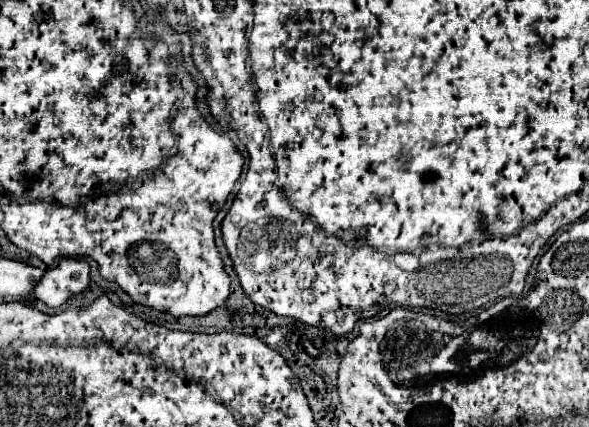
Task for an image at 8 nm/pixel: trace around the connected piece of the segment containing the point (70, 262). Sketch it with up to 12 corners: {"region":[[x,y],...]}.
{"region":[[60,261],[46,271],[34,297],[62,307],[88,291],[90,265]]}

